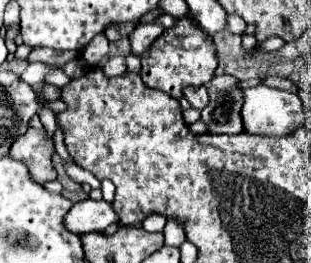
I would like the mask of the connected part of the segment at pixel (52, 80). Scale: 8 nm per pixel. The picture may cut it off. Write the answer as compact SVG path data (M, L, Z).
M50 69L50 71L46 73L44 81L50 83L50 85L56 85L56 87L64 87L64 85L70 81L70 77L68 77L64 71L60 71L60 69Z

